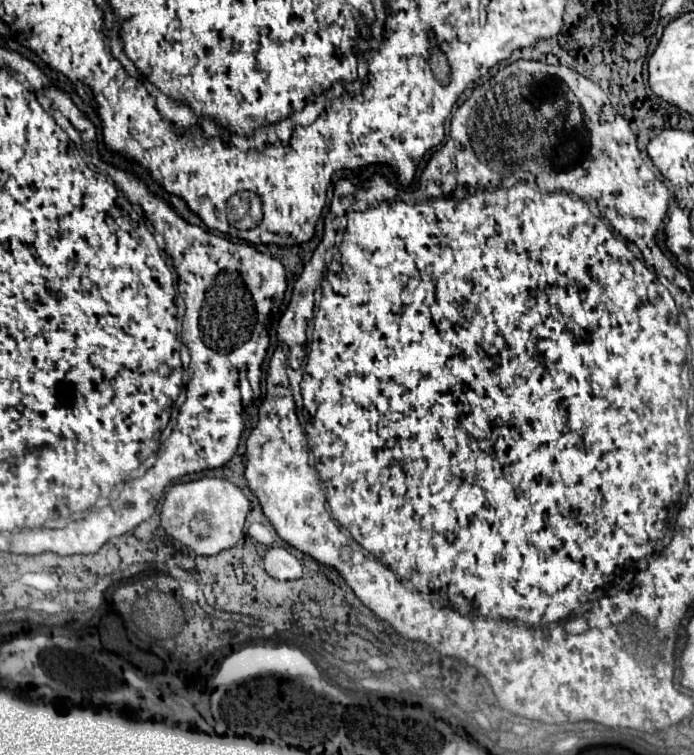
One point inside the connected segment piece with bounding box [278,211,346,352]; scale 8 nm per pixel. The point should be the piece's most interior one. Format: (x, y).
(300, 310)

